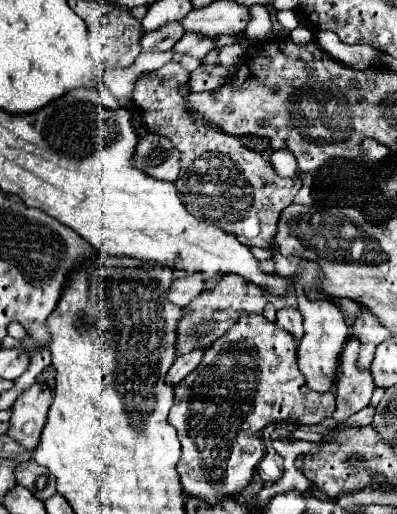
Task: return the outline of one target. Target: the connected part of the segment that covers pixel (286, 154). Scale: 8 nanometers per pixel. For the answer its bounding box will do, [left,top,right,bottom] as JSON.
[272,148,298,176]

